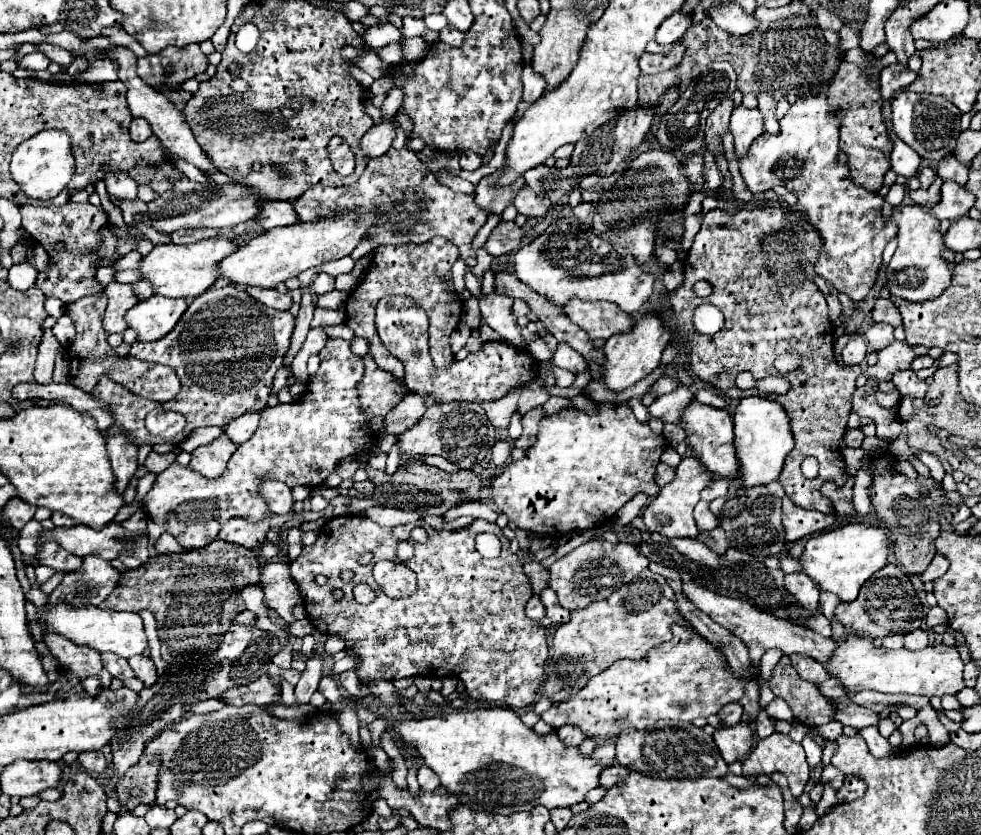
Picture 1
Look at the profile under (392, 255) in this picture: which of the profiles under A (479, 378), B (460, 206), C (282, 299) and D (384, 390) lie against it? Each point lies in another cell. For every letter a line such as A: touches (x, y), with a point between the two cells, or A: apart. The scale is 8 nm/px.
A: touches (428, 332)
B: touches (427, 241)
C: apart
D: touches (384, 369)

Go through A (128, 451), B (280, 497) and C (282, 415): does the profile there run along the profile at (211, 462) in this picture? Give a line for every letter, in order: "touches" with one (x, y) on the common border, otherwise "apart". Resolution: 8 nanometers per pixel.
A: apart
B: apart
C: touches (220, 474)

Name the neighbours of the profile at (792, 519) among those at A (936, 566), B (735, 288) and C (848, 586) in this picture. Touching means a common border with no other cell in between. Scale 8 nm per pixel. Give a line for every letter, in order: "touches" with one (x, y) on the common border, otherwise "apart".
A: apart
B: touches (806, 508)
C: touches (824, 530)

